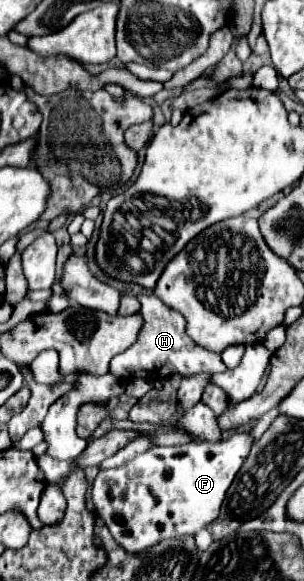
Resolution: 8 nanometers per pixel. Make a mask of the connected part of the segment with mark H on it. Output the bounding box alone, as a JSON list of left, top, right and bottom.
[109,293,228,379]

